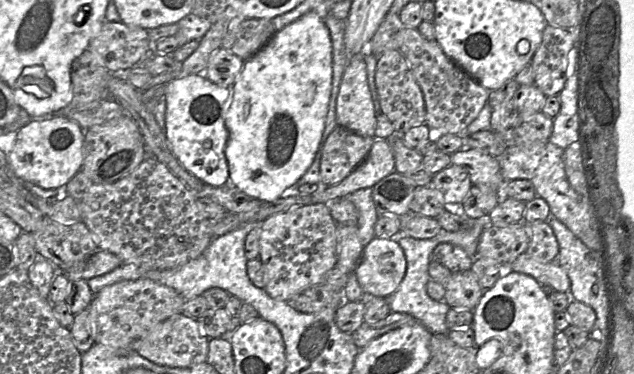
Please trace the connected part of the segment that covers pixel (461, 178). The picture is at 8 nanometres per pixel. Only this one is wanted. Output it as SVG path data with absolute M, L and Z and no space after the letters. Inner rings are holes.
M450 164L433 176L431 186L441 195L446 210L454 213L454 208L461 207L461 203L468 196L472 182L467 169Z

